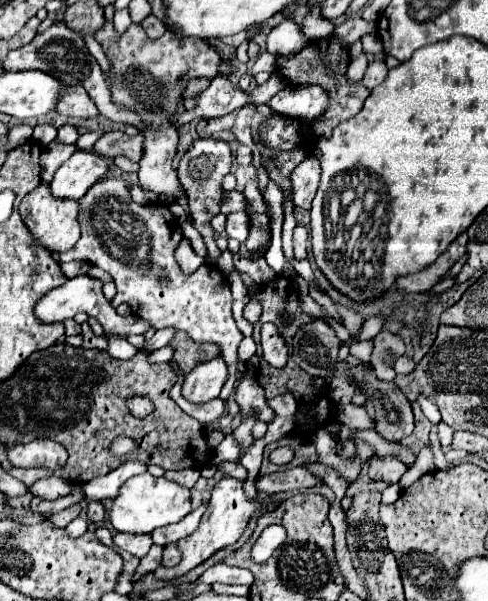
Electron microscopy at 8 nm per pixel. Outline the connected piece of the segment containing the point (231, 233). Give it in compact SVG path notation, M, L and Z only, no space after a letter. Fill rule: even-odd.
M246 211L230 213L228 221L226 221L226 233L228 233L228 237L244 243L250 235L250 215Z

